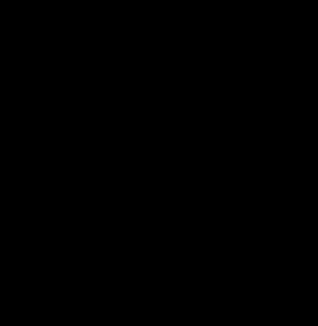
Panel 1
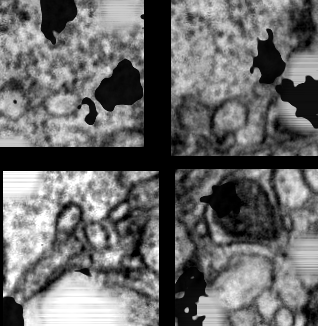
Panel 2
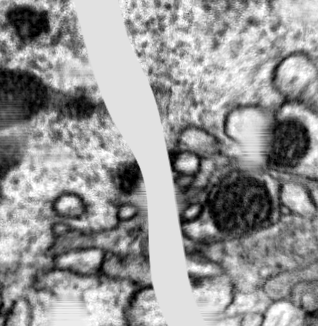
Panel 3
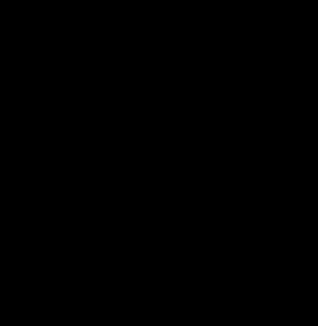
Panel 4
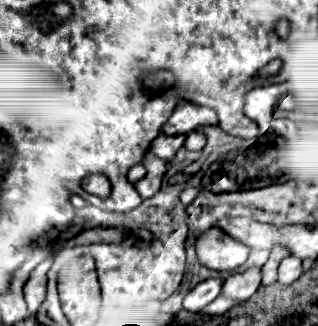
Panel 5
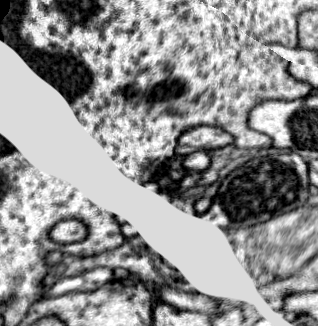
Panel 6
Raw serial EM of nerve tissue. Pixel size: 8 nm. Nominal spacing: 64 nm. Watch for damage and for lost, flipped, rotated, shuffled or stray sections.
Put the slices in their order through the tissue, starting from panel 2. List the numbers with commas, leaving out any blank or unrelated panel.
2, 5, 6, 3

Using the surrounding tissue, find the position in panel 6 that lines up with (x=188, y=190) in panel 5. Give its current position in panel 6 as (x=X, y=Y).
(x=203, y=199)

